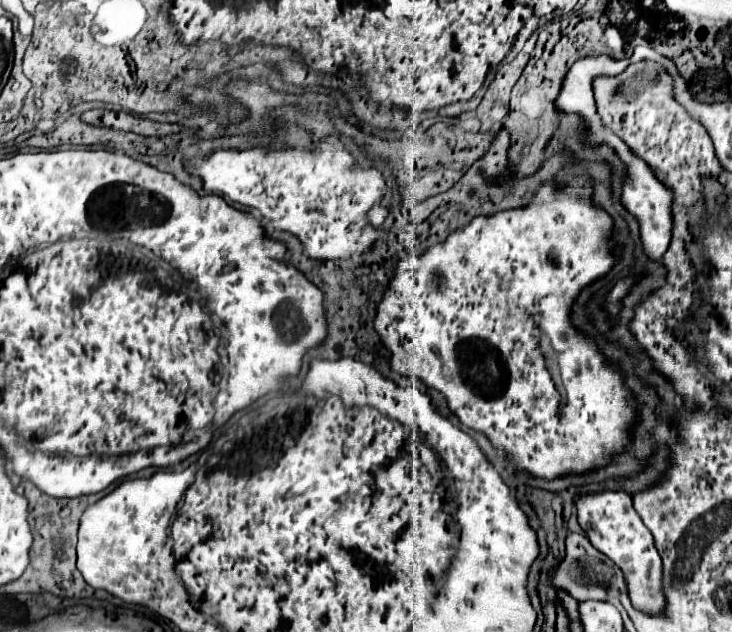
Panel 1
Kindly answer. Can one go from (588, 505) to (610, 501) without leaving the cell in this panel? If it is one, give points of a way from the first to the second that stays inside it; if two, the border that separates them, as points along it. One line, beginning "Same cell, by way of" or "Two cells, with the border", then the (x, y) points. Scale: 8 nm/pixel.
Same cell, by way of (601, 500)

